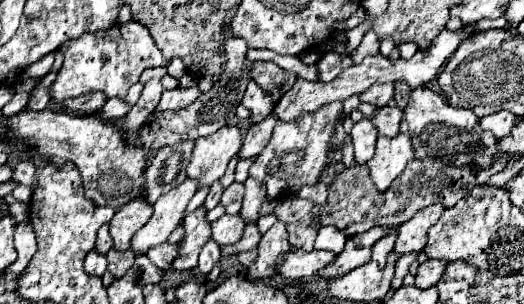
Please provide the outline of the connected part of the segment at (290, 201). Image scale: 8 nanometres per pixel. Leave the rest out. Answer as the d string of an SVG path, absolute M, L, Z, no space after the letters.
M288 195L284 199L280 199L276 203L276 211L274 215L286 223L286 231L288 231L288 239L290 245L294 249L302 249L304 251L312 251L316 239L318 229L310 227L312 215L312 201L300 199L296 195Z

